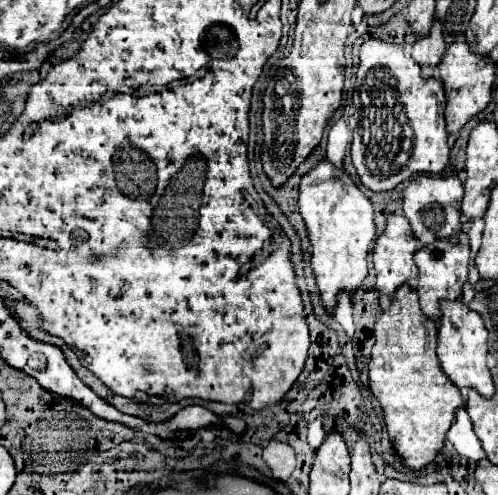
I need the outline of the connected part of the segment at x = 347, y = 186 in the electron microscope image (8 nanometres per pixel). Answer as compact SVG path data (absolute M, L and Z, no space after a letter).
M323 158L301 178L299 212L305 218L309 240L313 244L311 268L317 280L317 290L321 292L325 308L333 312L337 304L337 292L355 292L361 288L363 278L367 276L369 252L375 238L373 204L361 186L355 184L345 172L345 168L337 168L333 162Z

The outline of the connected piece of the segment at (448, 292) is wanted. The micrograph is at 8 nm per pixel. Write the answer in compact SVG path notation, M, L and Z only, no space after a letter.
M435 240L429 246L423 246L415 252L415 264L419 268L419 286L417 296L425 316L439 318L439 300L457 300L461 296L461 288L467 280L467 266L473 256L471 246L465 244L451 244L445 240Z

